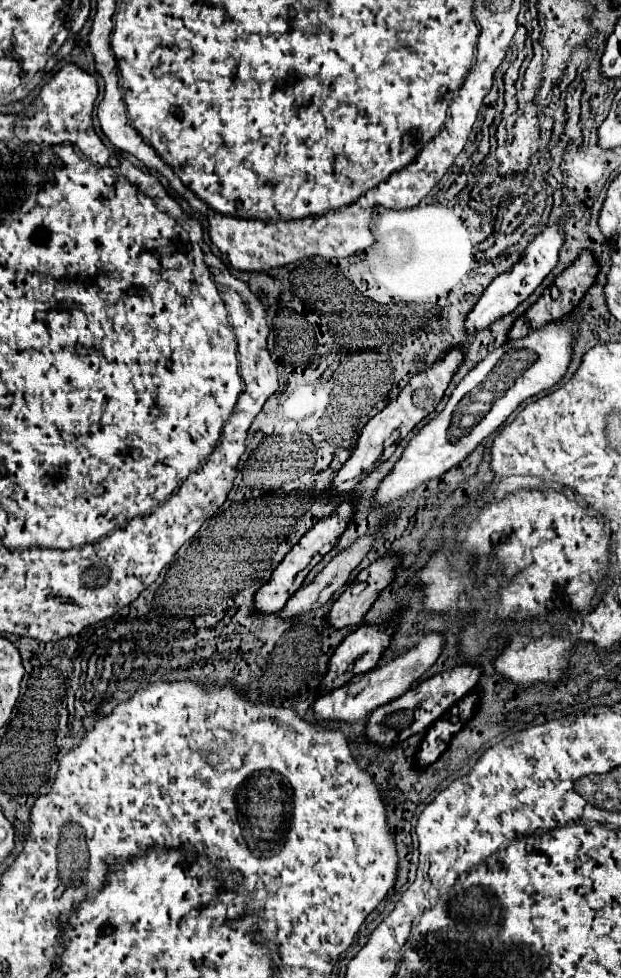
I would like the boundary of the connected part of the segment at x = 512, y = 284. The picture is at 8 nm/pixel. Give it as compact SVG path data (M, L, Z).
M548 225L544 227L542 233L536 235L536 239L528 245L528 249L522 253L520 261L514 263L514 267L502 275L498 275L488 287L486 291L482 293L480 301L474 305L474 309L466 315L466 329L470 335L490 327L494 321L498 321L500 317L512 313L522 301L526 301L532 291L542 283L542 279L554 269L554 265L558 263L558 251L562 247L562 241L564 241L564 235L562 235L562 229L556 227L556 225Z

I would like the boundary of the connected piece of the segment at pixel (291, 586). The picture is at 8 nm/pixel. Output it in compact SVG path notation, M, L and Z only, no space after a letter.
M348 499L342 501L342 505L340 505L332 515L322 517L322 521L316 523L316 525L292 547L292 551L290 551L290 553L282 559L282 563L274 569L272 577L256 591L256 595L254 595L254 611L256 611L256 613L270 615L270 613L274 613L274 611L280 611L280 609L286 605L286 601L302 587L304 577L308 575L308 571L310 571L316 563L320 563L320 559L336 545L340 533L342 533L342 531L346 529L346 525L348 525L352 513L354 513L354 511L352 511L352 501L348 501Z

